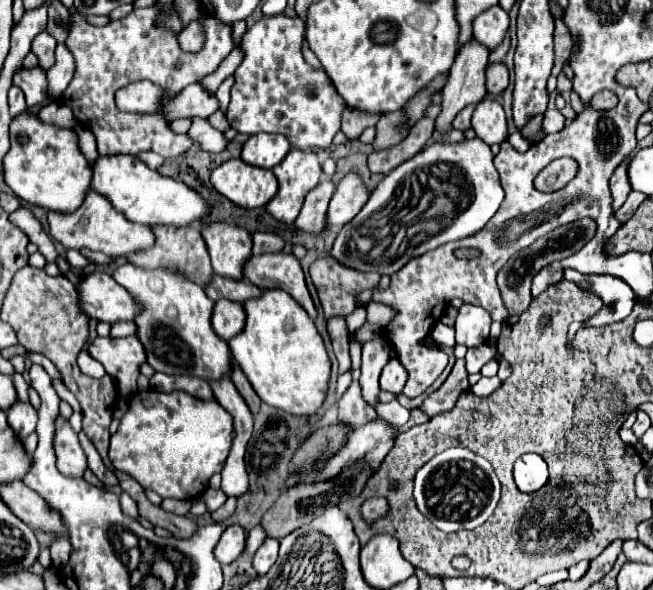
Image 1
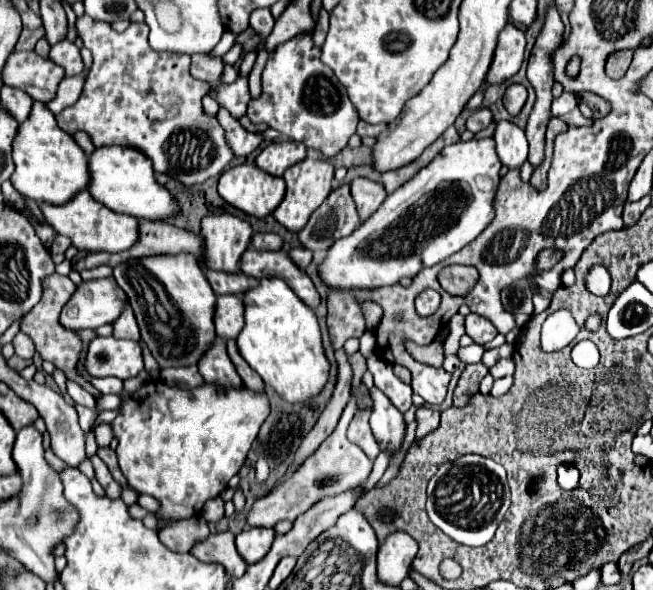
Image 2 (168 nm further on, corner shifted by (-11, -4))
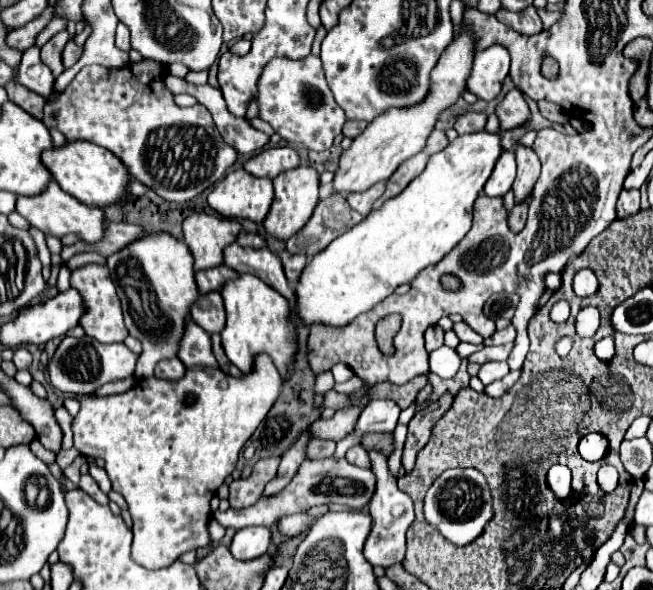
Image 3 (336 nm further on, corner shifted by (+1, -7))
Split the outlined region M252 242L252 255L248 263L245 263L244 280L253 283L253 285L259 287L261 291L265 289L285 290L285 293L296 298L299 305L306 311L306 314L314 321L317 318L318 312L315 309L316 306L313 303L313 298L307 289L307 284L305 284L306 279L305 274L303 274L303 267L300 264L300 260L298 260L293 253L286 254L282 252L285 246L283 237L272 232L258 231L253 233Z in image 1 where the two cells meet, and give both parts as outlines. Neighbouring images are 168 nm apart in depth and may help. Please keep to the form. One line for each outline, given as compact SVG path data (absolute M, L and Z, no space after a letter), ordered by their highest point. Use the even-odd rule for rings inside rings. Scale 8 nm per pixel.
M266 231L254 232L252 242L252 255L255 256L281 252L285 246L285 241L282 236Z
M276 252L251 255L244 267L244 280L253 283L261 291L282 289L296 298L311 320L317 318L313 298L305 284L305 274L300 260L293 253Z

